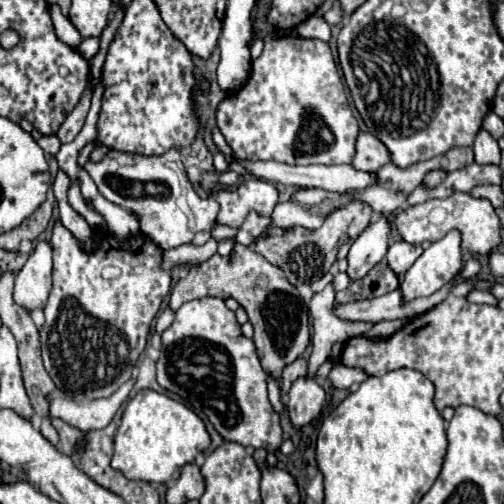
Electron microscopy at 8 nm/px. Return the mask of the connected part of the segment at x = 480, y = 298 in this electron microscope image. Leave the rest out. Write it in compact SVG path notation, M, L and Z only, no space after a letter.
M471 292L469 296L471 302L481 302L481 304L489 304L489 306L499 306L499 300L491 294L491 292Z

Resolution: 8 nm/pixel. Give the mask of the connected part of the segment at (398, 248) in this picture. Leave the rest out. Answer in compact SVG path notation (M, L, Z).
M399 240L399 242L393 242L389 246L389 252L387 252L387 264L393 272L399 272L399 274L405 274L407 268L411 268L411 264L423 254L423 248L419 244L409 244L405 240Z

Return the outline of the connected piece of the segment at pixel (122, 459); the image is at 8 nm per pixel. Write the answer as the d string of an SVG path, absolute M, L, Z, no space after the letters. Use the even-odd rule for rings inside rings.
M155 390L137 392L125 412L123 422L115 434L115 454L111 466L129 480L171 484L179 478L181 468L187 462L195 462L195 456L207 450L211 438L203 420L181 402L159 394Z

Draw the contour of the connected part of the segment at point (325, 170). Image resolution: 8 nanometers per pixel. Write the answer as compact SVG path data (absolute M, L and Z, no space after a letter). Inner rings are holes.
M241 162L253 176L269 180L269 182L281 182L281 184L293 184L293 186L305 186L305 188L323 188L331 192L349 192L349 190L361 190L375 182L373 174L359 172L351 168L351 164L339 164L339 166L289 166L281 162Z

